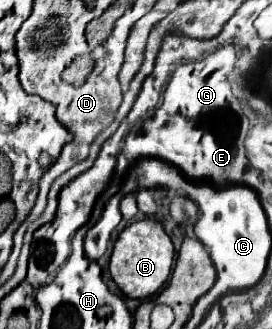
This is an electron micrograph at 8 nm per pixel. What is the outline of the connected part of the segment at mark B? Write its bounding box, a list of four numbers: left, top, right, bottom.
[110,218,174,298]

